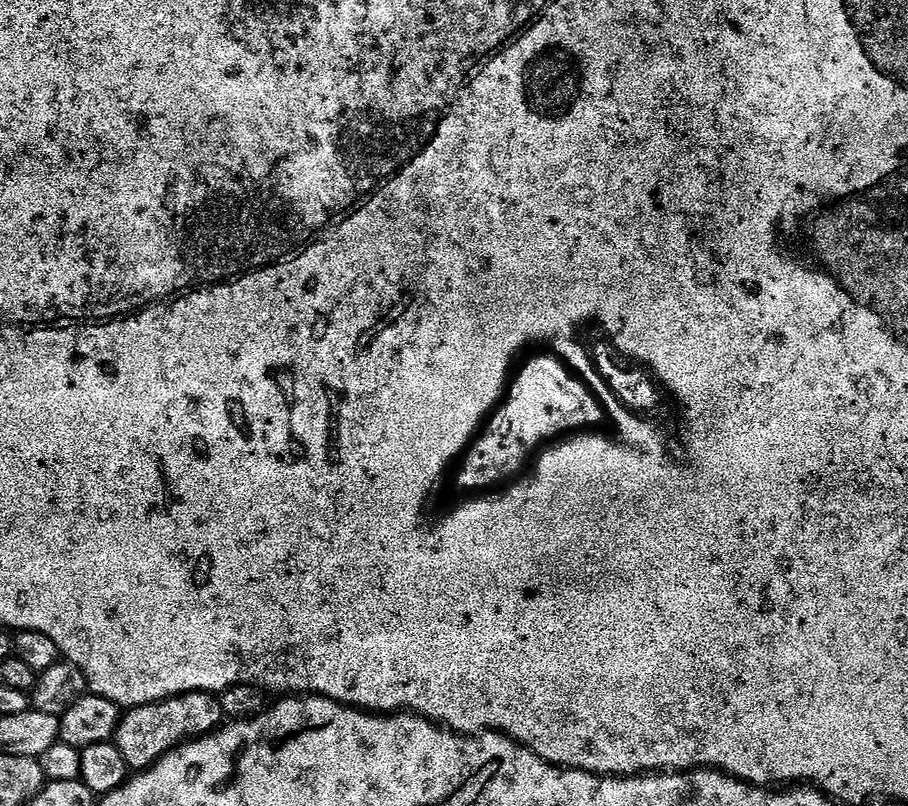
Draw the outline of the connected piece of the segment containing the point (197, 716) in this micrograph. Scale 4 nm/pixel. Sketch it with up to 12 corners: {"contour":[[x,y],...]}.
{"contour":[[187,692],[127,709],[114,743],[152,767],[225,720],[219,695]]}

